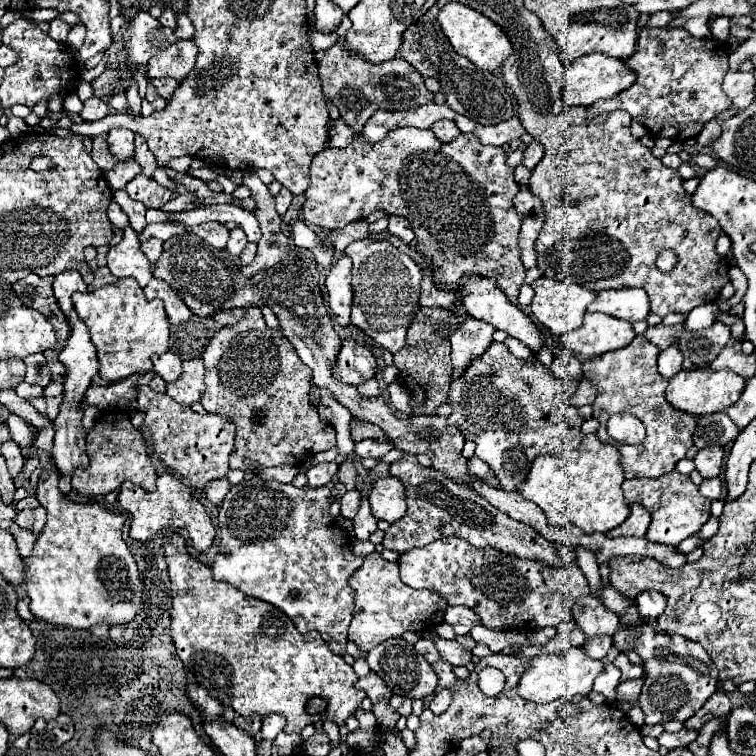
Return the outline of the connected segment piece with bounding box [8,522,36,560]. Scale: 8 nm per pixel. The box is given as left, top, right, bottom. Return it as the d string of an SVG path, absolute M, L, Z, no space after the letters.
M14 522L10 524L8 532L16 538L16 542L18 542L18 550L20 550L20 556L22 556L24 560L28 560L28 558L30 558L30 554L32 554L32 550L34 550L36 536L34 536L30 530L22 530L22 528L20 528L20 526L16 526Z

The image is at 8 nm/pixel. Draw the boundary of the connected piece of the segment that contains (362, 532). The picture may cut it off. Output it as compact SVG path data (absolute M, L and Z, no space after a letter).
M362 498L362 506L360 506L360 510L358 510L358 514L356 514L356 518L354 518L352 522L354 522L356 540L360 540L360 542L366 542L366 540L370 538L370 534L378 528L378 526L376 526L378 520L372 516L370 506L368 506L368 500Z

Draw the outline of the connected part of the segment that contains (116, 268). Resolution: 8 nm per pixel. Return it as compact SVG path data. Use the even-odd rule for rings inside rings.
M130 226L124 228L122 240L108 252L108 268L116 278L134 278L142 288L152 278L152 266L148 268L148 258L140 252L138 232Z

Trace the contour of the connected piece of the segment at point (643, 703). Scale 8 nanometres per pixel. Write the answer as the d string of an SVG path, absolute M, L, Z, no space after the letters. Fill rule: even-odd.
M632 602L620 622L622 626L640 626L640 638L636 638L636 652L642 658L646 676L638 704L646 714L646 724L664 724L670 720L686 722L706 704L706 700L718 688L718 670L714 662L698 642L692 642L684 636L656 636L658 632L650 628L644 618L638 616L636 602Z

